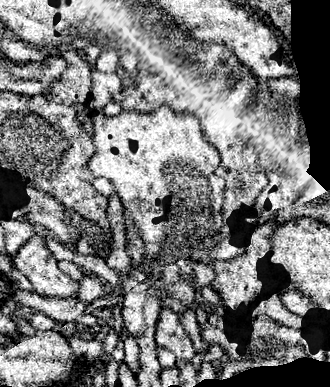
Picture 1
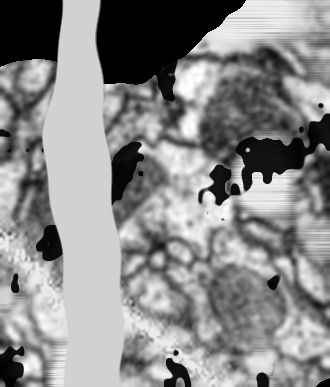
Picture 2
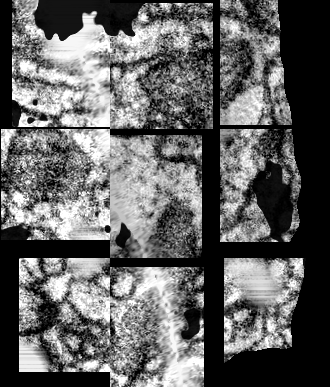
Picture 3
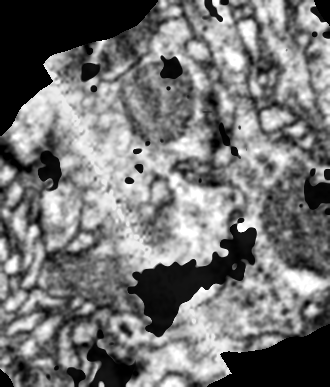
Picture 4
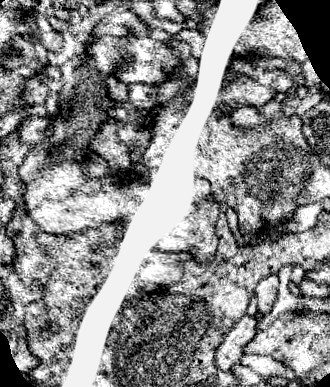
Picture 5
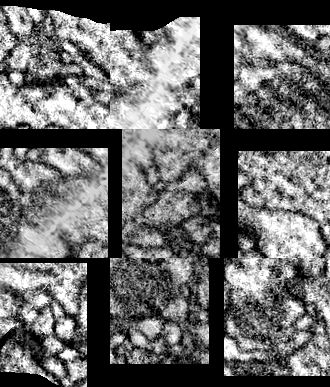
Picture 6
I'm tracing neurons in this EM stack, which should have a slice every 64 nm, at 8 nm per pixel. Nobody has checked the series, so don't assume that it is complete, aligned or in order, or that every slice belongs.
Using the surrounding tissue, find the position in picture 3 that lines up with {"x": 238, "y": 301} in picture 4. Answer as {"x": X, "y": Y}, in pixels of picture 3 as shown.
{"x": 235, "y": 161}

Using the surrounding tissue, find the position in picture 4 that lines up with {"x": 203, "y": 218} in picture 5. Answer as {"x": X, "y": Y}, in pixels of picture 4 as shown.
{"x": 190, "y": 196}

